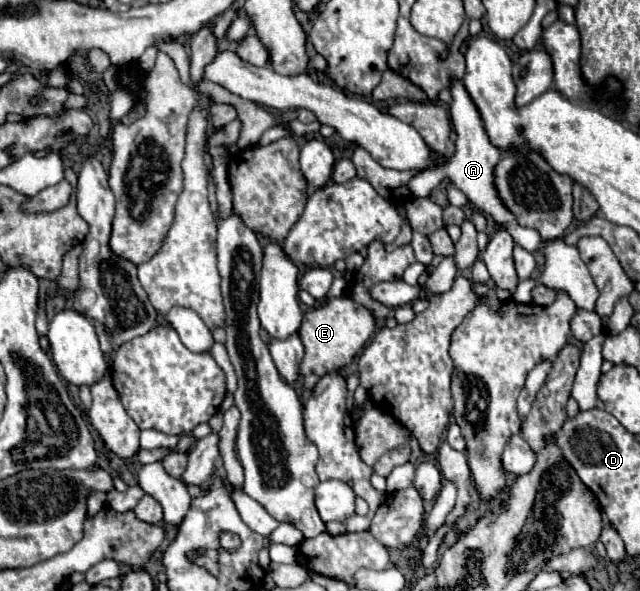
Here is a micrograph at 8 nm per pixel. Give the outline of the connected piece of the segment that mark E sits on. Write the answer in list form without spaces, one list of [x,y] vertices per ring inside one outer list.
[[[348,296],[332,298],[326,304],[316,304],[308,312],[304,312],[302,326],[298,334],[302,336],[302,344],[306,348],[304,360],[300,364],[300,376],[306,374],[318,374],[324,376],[326,372],[342,370],[352,362],[352,358],[362,350],[370,334],[374,332],[374,316],[370,316],[370,310],[362,304],[350,300]]]

